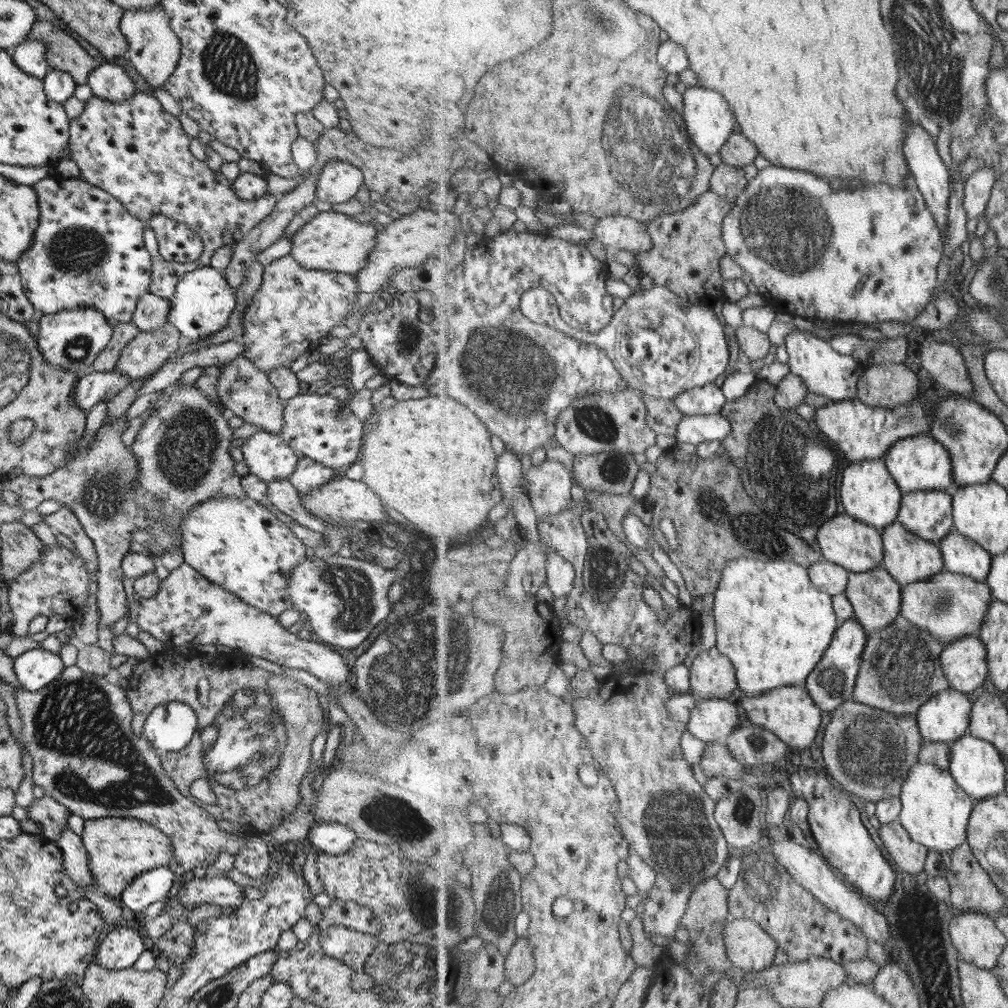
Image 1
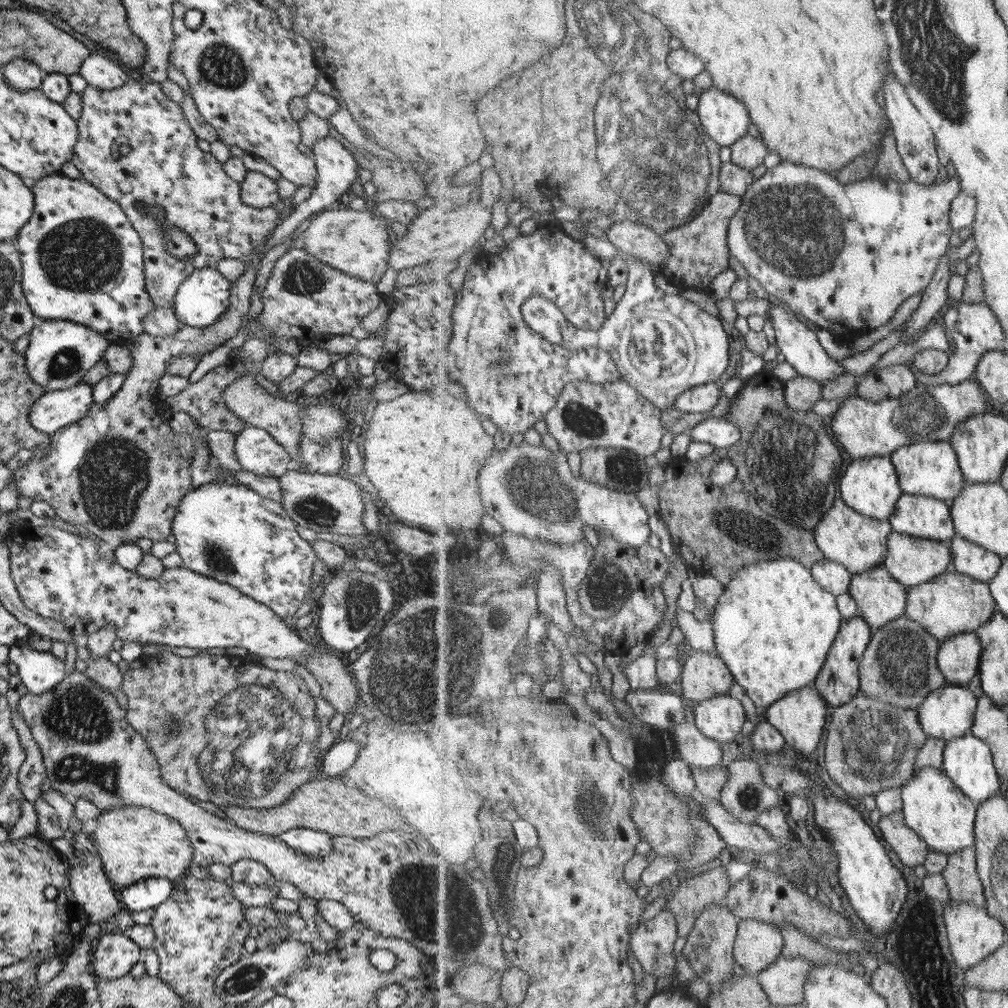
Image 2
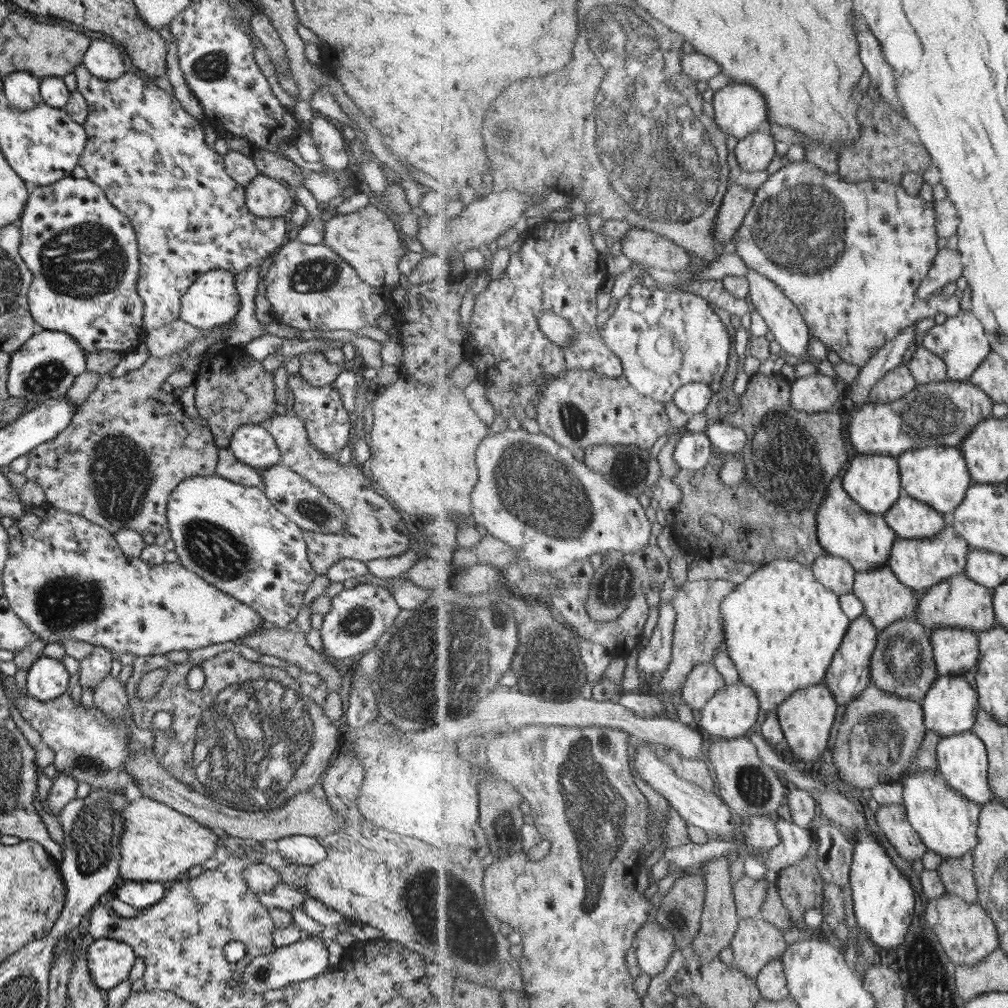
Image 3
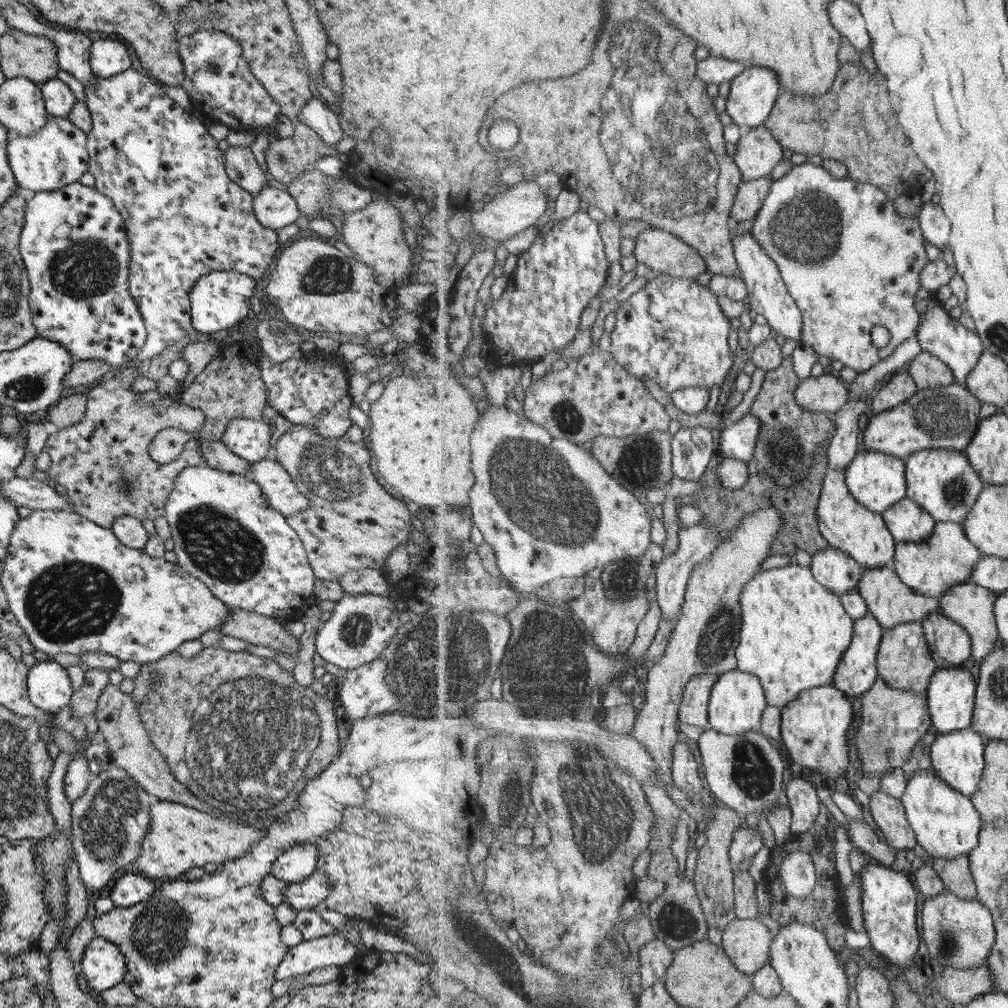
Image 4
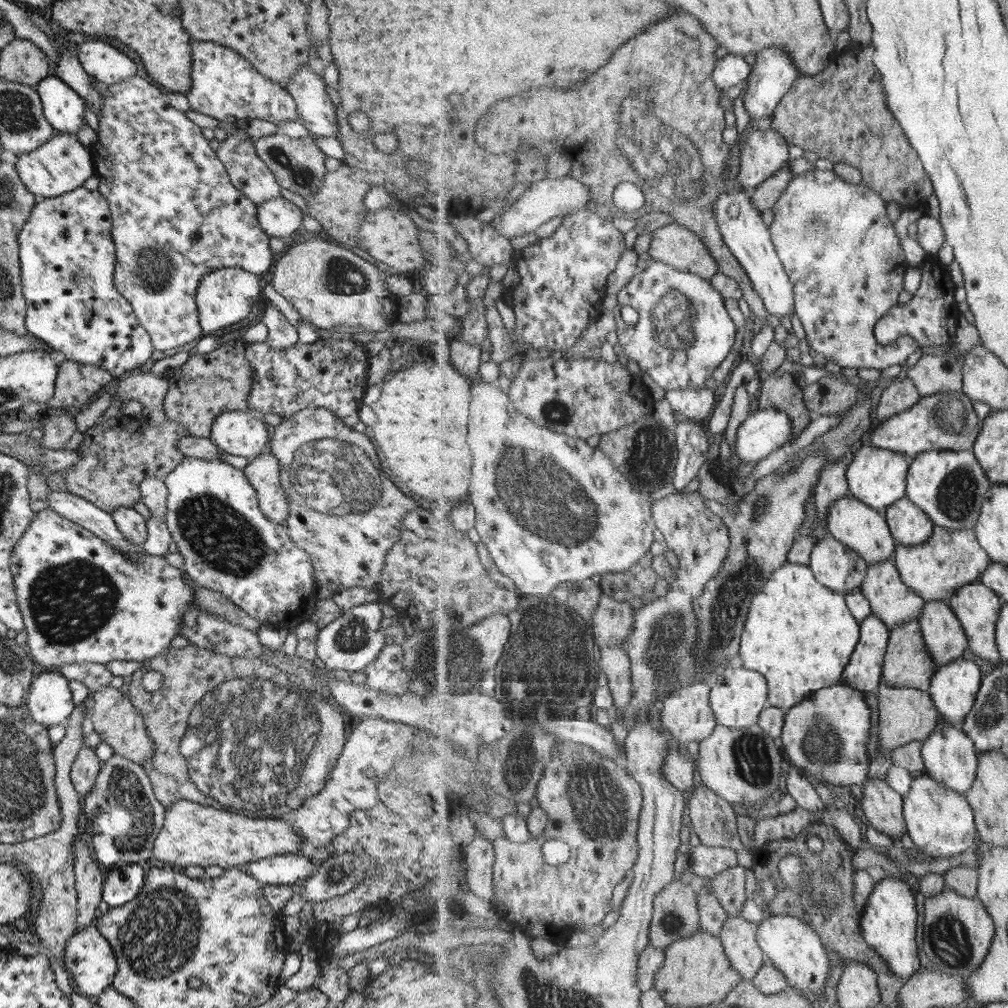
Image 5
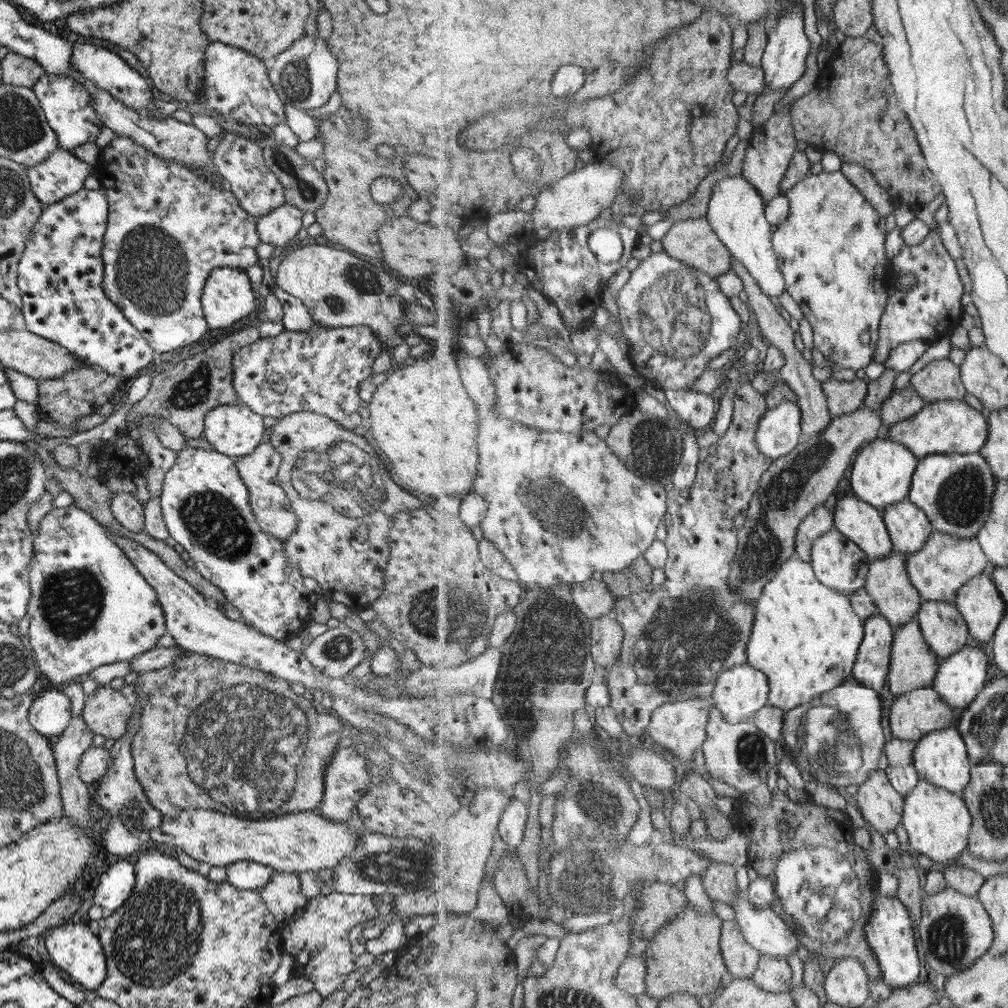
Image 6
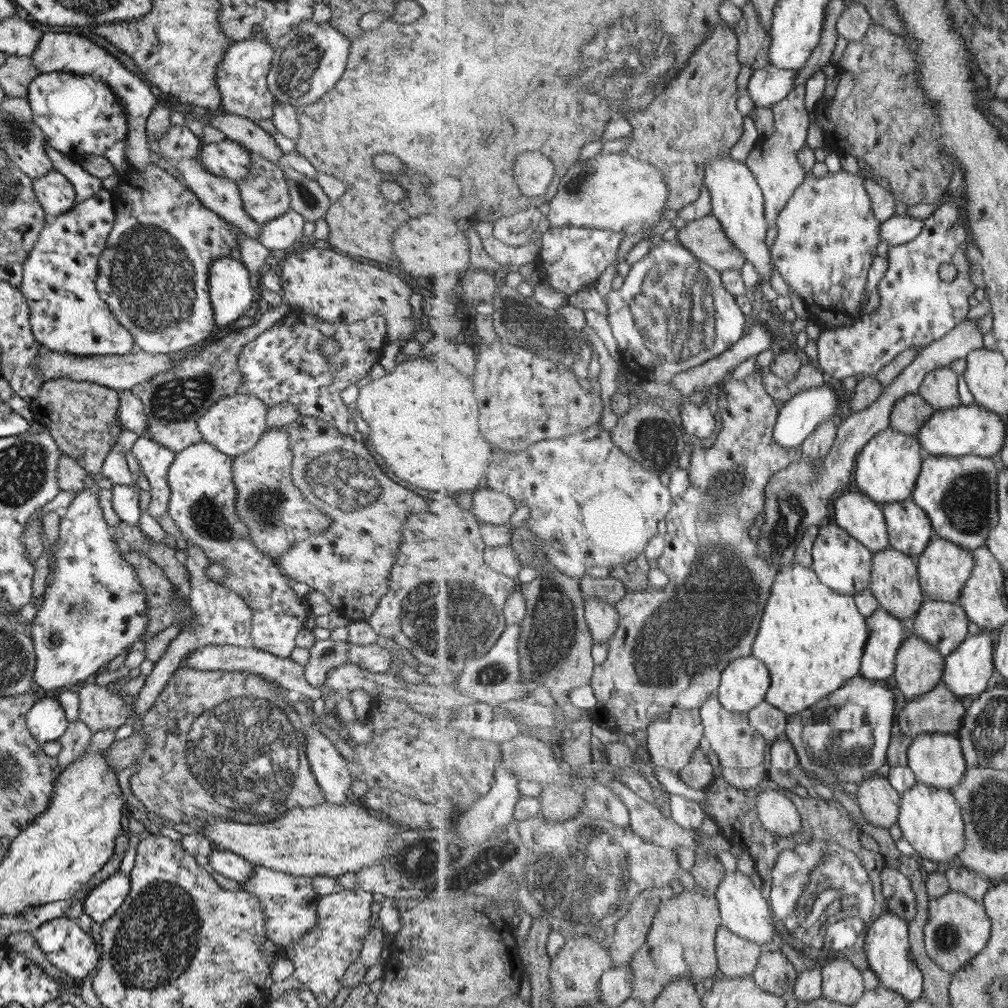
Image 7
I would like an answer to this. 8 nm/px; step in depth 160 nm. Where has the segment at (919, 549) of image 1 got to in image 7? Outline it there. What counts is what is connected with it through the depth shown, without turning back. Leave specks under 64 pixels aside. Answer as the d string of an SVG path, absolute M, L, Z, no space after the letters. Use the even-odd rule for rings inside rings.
M936 536L918 560L920 583L925 596L931 601L959 601L975 566L976 560L971 550L944 539L942 536Z

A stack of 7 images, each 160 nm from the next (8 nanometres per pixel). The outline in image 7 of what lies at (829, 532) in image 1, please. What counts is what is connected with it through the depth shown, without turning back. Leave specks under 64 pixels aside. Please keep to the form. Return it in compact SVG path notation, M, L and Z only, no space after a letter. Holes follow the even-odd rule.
M859 491L841 493L834 501L836 523L875 554L891 546L883 505Z

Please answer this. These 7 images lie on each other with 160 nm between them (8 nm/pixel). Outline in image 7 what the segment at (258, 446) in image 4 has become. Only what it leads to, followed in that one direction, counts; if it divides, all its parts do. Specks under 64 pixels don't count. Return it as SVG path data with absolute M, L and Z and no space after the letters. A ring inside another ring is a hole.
M238 391L216 400L197 420L196 428L203 442L209 443L227 456L234 457L255 446L259 437L268 430L265 426L266 415L265 404L261 400Z

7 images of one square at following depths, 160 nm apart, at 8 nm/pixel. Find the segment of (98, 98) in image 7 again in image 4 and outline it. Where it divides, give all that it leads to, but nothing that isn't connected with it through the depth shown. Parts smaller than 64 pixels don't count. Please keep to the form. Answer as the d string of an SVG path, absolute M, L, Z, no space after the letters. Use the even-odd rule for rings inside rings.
M52 78L39 85L44 109L48 116L66 118L70 108L75 104L71 90L61 80Z

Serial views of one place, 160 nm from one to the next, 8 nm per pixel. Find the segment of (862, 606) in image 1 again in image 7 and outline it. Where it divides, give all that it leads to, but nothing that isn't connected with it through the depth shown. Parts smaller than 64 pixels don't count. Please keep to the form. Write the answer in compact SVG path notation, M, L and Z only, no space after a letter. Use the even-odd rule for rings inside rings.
M893 546L875 553L870 590L883 609L902 621L915 619L927 599L920 583L918 561Z

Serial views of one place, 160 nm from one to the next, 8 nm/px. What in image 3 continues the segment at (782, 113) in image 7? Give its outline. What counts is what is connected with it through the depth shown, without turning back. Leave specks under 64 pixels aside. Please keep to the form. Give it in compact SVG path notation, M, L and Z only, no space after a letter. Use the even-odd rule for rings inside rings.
M762 129L739 140L735 149L738 163L749 172L765 171L777 155L775 138L771 132Z

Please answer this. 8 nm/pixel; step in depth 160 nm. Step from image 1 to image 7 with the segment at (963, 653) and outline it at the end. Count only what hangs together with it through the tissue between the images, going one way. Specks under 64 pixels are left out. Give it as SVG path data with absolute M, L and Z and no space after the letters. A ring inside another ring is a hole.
M926 599L913 625L917 637L926 640L948 657L968 638L969 621L968 613L960 601Z

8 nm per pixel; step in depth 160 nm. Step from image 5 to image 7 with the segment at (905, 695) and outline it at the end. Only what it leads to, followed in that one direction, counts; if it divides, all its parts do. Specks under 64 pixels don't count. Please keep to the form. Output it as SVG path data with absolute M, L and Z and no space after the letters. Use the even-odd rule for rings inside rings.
M942 680L935 690L918 696L913 701L908 700L908 703L903 707L898 716L898 726L901 732L906 735L917 738L924 733L952 733L957 732L964 723L964 716L967 711L968 701L963 700L957 693L951 692L946 682Z

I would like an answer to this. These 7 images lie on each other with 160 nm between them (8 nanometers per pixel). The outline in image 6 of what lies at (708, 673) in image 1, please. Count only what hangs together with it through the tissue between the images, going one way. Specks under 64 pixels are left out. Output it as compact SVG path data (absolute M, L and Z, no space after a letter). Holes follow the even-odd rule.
M707 697L665 703L653 713L652 722L646 734L649 734L659 746L675 754L675 759L681 766L690 767L695 750L703 748L708 739L708 720L712 705L711 699Z

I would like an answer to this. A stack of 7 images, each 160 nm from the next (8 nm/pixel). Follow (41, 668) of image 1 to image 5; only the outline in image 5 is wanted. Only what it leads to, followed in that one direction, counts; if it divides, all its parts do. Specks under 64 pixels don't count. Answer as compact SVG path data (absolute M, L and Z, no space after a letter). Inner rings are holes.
M38 668L29 683L24 705L33 722L41 726L63 724L74 709L68 680L58 670Z

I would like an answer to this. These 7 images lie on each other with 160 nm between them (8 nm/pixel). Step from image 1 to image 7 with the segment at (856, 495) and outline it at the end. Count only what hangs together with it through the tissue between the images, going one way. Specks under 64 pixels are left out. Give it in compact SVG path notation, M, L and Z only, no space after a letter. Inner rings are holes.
M888 429L874 436L856 460L855 484L859 492L881 505L912 498L921 476L925 452L916 435Z

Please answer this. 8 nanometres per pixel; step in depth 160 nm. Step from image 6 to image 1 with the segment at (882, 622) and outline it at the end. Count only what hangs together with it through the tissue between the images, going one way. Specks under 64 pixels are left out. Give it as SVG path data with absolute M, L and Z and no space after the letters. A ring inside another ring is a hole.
M857 618L846 620L837 628L837 633L824 658L821 659L816 670L809 675L804 685L822 710L831 713L843 703L853 700L862 658L868 643L868 634Z

